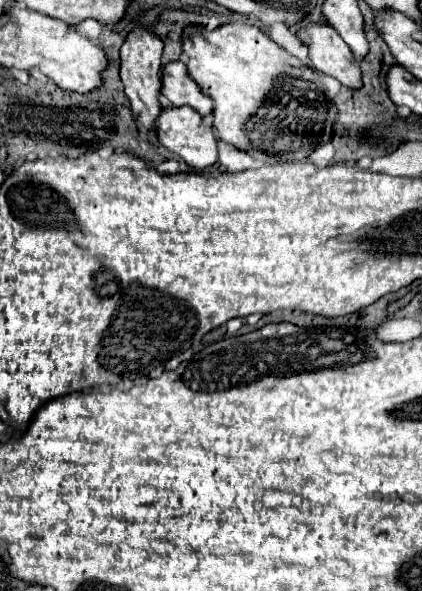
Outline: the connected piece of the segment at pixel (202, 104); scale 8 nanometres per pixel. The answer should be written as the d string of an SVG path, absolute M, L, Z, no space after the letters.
M172 61L168 63L164 69L162 69L162 89L160 93L172 101L172 105L190 105L194 107L200 115L208 115L212 113L212 101L208 101L208 97L204 97L198 89L196 89L196 83L188 77L188 71L184 69L184 63L182 61Z

